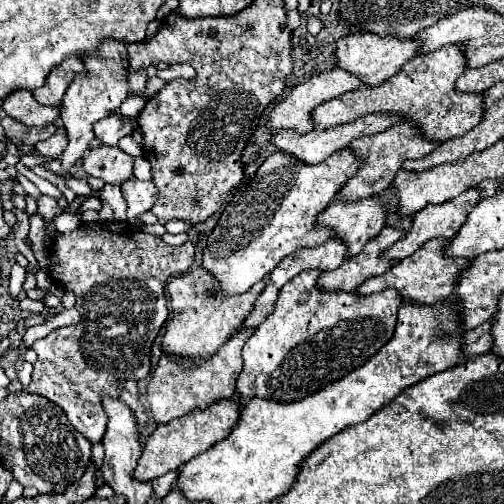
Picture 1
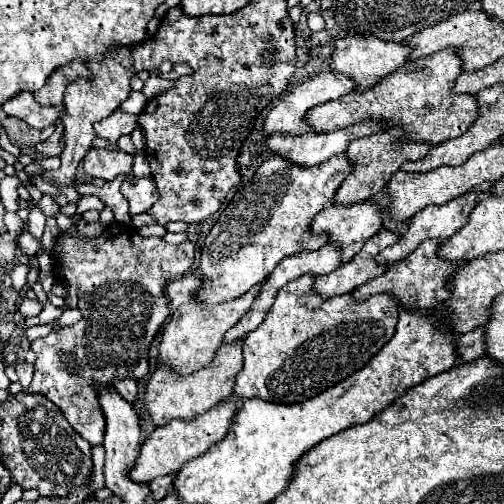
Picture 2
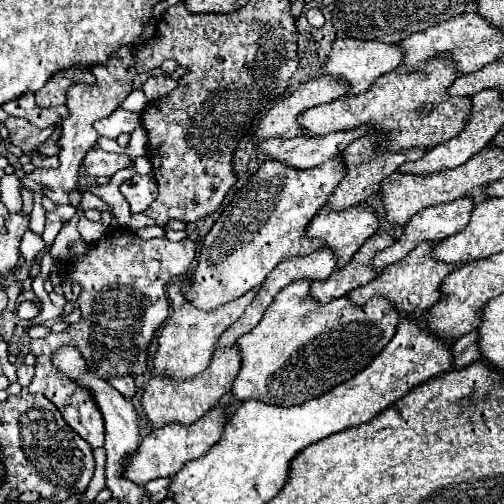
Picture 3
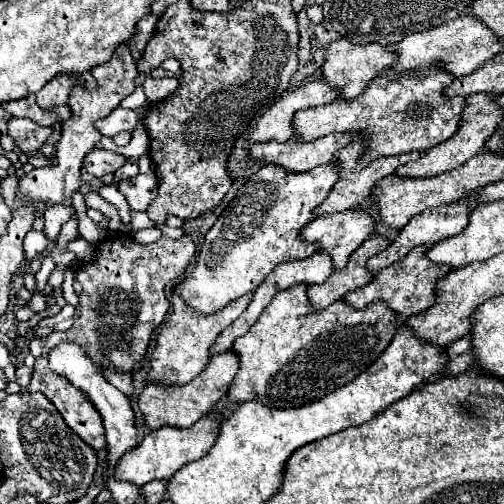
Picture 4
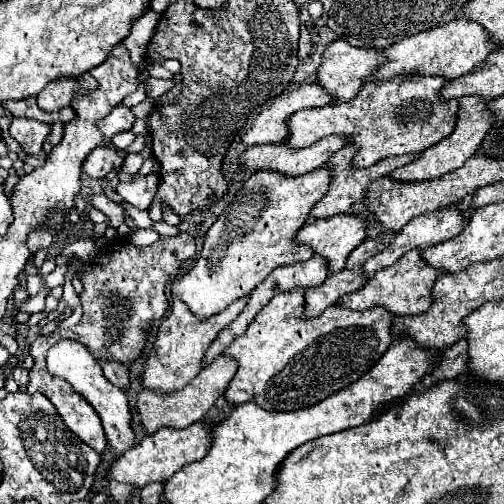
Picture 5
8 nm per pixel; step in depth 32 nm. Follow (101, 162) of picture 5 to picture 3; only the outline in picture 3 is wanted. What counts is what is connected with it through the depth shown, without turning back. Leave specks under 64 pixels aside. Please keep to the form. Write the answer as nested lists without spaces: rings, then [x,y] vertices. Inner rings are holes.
[[[92,148],[86,156],[84,156],[84,170],[94,176],[106,176],[112,178],[118,170],[124,170],[132,166],[132,158],[126,154],[114,154],[114,152],[106,152],[102,148]]]

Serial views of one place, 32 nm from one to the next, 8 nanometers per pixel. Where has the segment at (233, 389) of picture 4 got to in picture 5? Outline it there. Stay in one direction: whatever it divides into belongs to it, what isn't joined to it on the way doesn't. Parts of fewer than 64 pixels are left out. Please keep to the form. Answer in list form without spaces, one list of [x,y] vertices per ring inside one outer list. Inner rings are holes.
[[[292,288],[290,292],[276,294],[270,300],[270,304],[264,306],[260,316],[256,316],[256,320],[248,326],[248,330],[242,336],[238,336],[232,342],[232,346],[224,352],[236,358],[238,362],[238,372],[226,390],[226,400],[230,404],[244,404],[252,400],[266,410],[300,410],[312,406],[324,400],[326,396],[350,386],[354,380],[366,374],[394,342],[394,314],[388,312],[384,306],[374,306],[356,312],[350,308],[342,308],[340,304],[334,304],[316,318],[304,318],[304,304],[304,288]]]

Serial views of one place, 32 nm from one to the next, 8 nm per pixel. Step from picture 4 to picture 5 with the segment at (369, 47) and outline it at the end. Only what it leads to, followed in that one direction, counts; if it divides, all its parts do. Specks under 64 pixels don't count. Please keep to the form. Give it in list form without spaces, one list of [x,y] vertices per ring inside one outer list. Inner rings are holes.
[[[336,40],[326,48],[322,56],[322,66],[318,68],[318,82],[324,84],[324,88],[328,88],[328,92],[336,96],[336,102],[348,102],[362,90],[372,72],[384,62],[386,60],[382,48],[356,48],[346,40]]]

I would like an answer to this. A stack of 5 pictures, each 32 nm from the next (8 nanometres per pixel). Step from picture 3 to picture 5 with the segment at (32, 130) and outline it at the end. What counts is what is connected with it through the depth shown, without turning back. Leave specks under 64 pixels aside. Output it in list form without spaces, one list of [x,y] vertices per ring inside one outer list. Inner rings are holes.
[[[12,118],[10,136],[22,146],[28,156],[36,156],[42,152],[42,144],[50,132],[48,124],[30,118]]]

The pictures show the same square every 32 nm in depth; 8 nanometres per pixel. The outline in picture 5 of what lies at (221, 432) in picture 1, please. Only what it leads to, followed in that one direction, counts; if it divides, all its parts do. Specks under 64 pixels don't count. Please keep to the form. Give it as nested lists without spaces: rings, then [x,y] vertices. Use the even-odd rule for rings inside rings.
[[[204,420],[192,424],[190,428],[184,428],[184,430],[164,426],[158,432],[148,434],[140,444],[136,444],[128,452],[124,452],[118,460],[114,460],[110,464],[112,472],[108,474],[108,478],[112,478],[116,482],[134,484],[136,488],[142,488],[150,482],[166,482],[168,478],[172,478],[172,474],[176,474],[186,464],[204,458],[210,444],[212,444],[212,426],[208,426]]]

